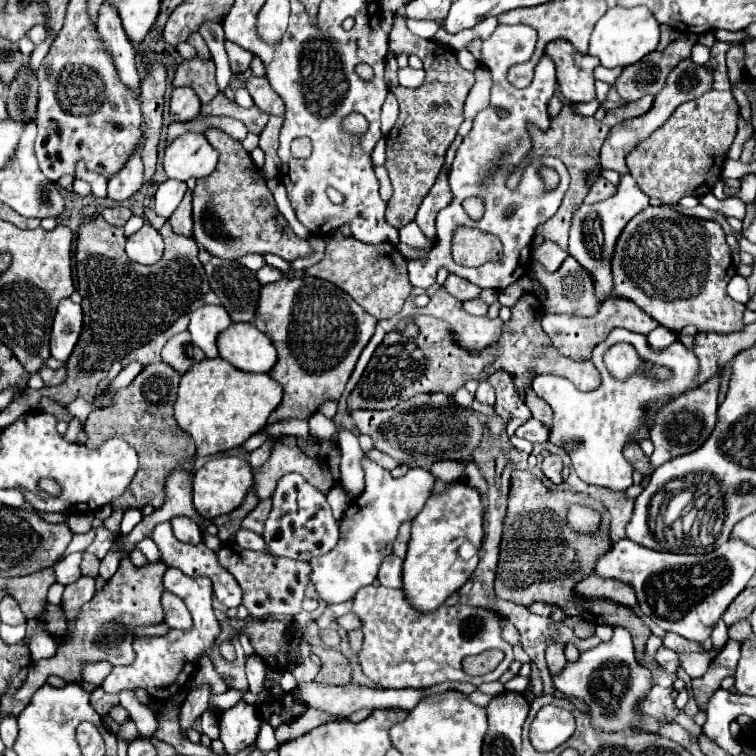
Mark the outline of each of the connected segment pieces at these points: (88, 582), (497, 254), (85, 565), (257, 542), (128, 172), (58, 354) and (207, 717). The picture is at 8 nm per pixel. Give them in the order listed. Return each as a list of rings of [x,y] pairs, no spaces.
[[[80,577],[76,583],[66,585],[64,597],[62,597],[62,609],[66,615],[66,631],[64,631],[64,635],[52,635],[52,639],[58,647],[64,645],[72,637],[72,631],[76,627],[76,617],[78,617],[82,605],[88,603],[94,595],[96,595],[96,585],[94,585],[92,577]]]
[[[456,227],[452,237],[452,257],[458,265],[478,267],[488,261],[498,261],[502,257],[502,243],[492,233]]]
[[[84,552],[81,562],[81,573],[84,576],[97,576],[101,560],[91,553]]]
[[[240,529],[240,531],[236,533],[236,543],[238,543],[242,549],[266,551],[264,539],[262,539],[258,533],[250,533],[250,531],[246,531],[246,529]]]
[[[140,137],[126,165],[108,181],[108,197],[114,201],[124,201],[132,197],[144,185],[144,165],[142,165],[142,149],[144,137]]]
[[[64,299],[58,305],[52,335],[50,335],[50,355],[58,361],[66,361],[74,343],[78,341],[78,331],[82,331],[82,311],[80,305]]]
[[[206,710],[200,717],[202,732],[211,740],[220,737],[219,724],[217,718],[209,711]]]

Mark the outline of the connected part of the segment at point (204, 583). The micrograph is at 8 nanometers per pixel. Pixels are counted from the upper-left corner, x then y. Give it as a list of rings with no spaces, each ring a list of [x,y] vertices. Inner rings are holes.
[[[168,568],[163,577],[165,589],[178,597],[186,604],[192,615],[192,627],[190,631],[170,629],[162,637],[150,637],[150,645],[136,645],[138,639],[134,639],[132,647],[136,651],[136,659],[132,665],[126,667],[114,667],[110,675],[100,685],[106,693],[118,693],[122,689],[146,689],[152,699],[164,701],[170,699],[190,677],[194,671],[194,665],[208,655],[208,651],[214,647],[218,635],[220,635],[220,623],[212,609],[212,583],[208,577],[188,577],[176,568]],[[174,685],[174,691],[166,691]]]

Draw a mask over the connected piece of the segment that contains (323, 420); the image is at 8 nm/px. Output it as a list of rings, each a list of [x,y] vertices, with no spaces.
[[[316,412],[308,419],[310,435],[316,439],[326,439],[337,443],[338,434],[332,419],[328,419],[320,412]]]

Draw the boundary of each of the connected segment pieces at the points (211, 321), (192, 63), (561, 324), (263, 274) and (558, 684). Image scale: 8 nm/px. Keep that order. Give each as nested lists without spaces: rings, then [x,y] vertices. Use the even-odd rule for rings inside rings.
[[[204,305],[192,313],[188,331],[192,335],[192,343],[200,347],[206,357],[218,357],[216,337],[230,325],[230,317],[222,305]]]
[[[200,55],[194,59],[182,59],[176,67],[172,87],[194,87],[200,103],[206,105],[218,95],[214,71],[216,67],[212,59],[202,59]]]
[[[608,297],[606,303],[600,305],[600,311],[594,317],[568,317],[568,315],[552,315],[552,313],[544,313],[542,317],[542,329],[550,337],[552,345],[564,357],[570,357],[574,361],[588,361],[592,347],[598,345],[602,339],[606,339],[606,335],[614,327],[624,327],[624,329],[648,335],[652,329],[658,327],[658,323],[654,323],[654,319],[642,313],[636,307],[636,303],[632,303],[630,299],[620,299],[620,297]]]
[[[264,265],[256,275],[258,275],[258,281],[260,281],[262,285],[266,285],[266,283],[274,283],[274,281],[282,279],[282,271],[276,269],[276,267],[272,267],[272,265]]]
[[[614,629],[614,637],[608,643],[600,643],[598,647],[588,649],[578,657],[576,663],[568,663],[562,675],[554,677],[554,687],[564,693],[566,699],[576,697],[588,705],[588,715],[594,731],[610,733],[624,729],[646,731],[644,713],[640,703],[646,699],[654,685],[652,671],[638,665],[634,657],[632,637],[626,629]]]

